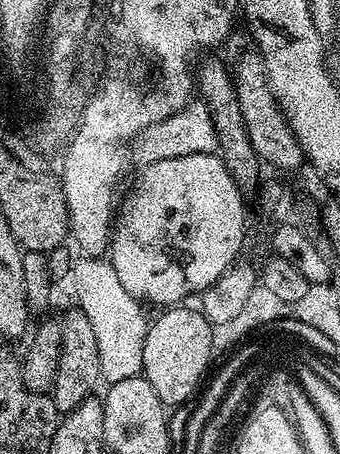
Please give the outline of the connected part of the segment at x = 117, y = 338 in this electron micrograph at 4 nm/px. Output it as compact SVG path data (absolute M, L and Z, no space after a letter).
M81 259L72 266L71 282L77 292L76 308L87 315L91 328L95 331L95 339L99 346L99 367L102 378L112 383L119 379L131 379L141 373L143 363L143 343L147 317L142 302L136 301L123 287L119 275L115 275L115 267L108 259Z

